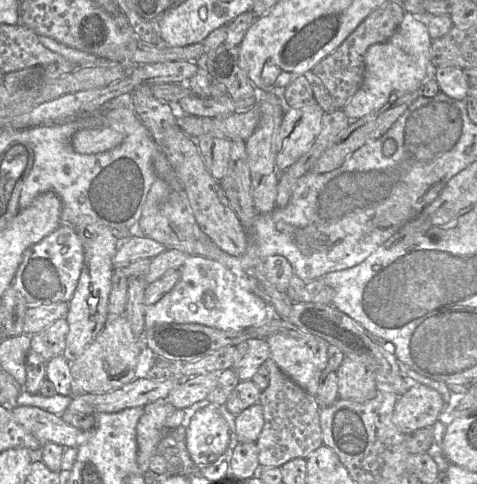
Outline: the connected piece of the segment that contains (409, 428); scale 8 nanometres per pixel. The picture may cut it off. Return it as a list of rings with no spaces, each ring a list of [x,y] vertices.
[[[405,379],[408,389],[399,396],[393,411],[393,422],[403,434],[431,428],[446,406],[441,394],[423,384]]]

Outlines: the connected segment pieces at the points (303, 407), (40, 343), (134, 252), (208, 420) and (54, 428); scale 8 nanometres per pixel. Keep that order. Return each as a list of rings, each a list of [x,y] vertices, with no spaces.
[[[267,359],[263,364],[269,371],[269,386],[262,391],[259,404],[263,409],[264,426],[256,441],[261,468],[277,468],[294,458],[307,458],[323,445],[320,426],[320,407],[310,395],[287,375],[277,364]]]
[[[66,317],[60,318],[45,330],[30,335],[31,350],[40,354],[46,361],[62,355],[68,332],[69,325]]]
[[[134,233],[125,241],[120,242],[113,257],[114,269],[125,267],[138,259],[153,259],[165,250],[167,250],[165,245],[142,234]]]
[[[209,404],[198,410],[186,428],[186,446],[198,467],[212,465],[229,448],[240,443],[220,407]]]
[[[33,406],[11,407],[15,420],[41,443],[56,443],[64,448],[77,448],[83,441],[83,431],[55,415]]]

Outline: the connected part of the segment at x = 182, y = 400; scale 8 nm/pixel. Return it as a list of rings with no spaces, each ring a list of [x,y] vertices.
[[[214,371],[191,377],[186,382],[177,385],[166,400],[176,409],[184,409],[206,399],[217,385],[221,372]]]

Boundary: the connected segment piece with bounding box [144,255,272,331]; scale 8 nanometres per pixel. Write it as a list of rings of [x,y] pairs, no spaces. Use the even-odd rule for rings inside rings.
[[[188,255],[179,269],[179,282],[159,301],[145,307],[145,329],[160,323],[197,323],[236,331],[261,326],[272,319],[265,301],[244,288],[239,278],[221,263],[204,256]]]

